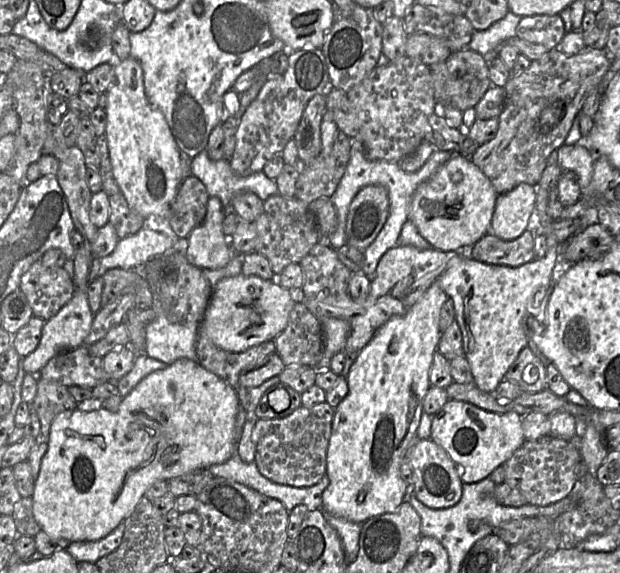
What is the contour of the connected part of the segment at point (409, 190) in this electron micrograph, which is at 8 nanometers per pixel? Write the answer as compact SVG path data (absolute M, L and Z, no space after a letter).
M353 140L351 143L350 159L344 175L341 178L336 191L330 197L337 214L336 229L329 237L327 237L330 243L334 247L339 248L347 242L345 234L346 218L349 205L356 194L368 185L384 186L387 189L389 196L389 215L376 239L363 251L363 263L359 267L359 270L372 278L381 257L389 249L397 245L401 229L408 220L411 201L416 189L421 183L428 180L455 153L456 151L435 150L420 169L415 172L406 172L398 163L391 163L383 160L372 161L367 159L364 155L362 144L357 140Z

